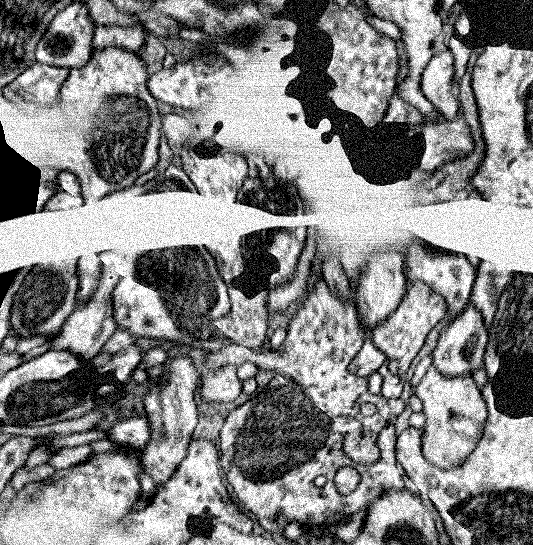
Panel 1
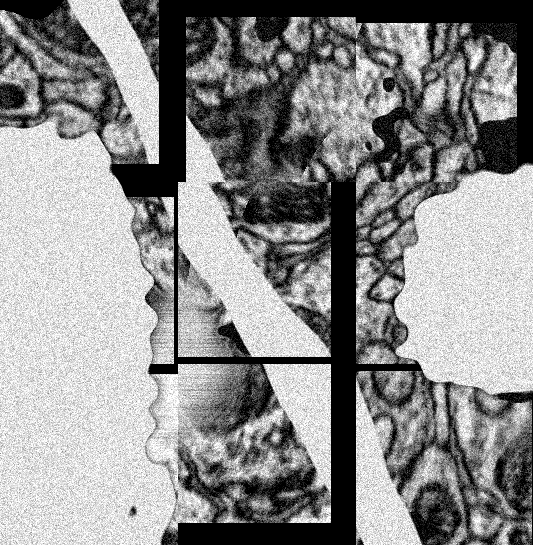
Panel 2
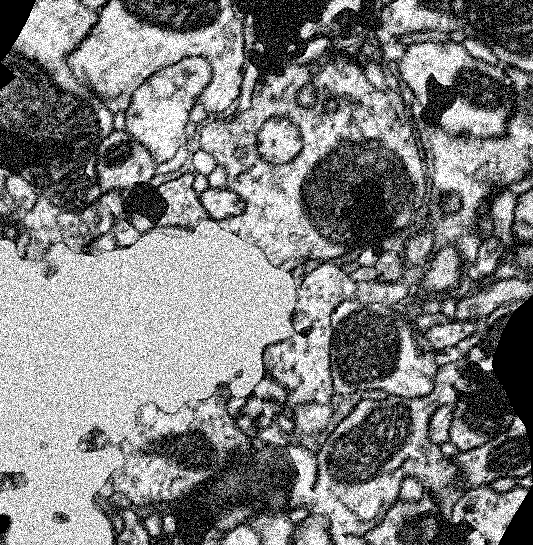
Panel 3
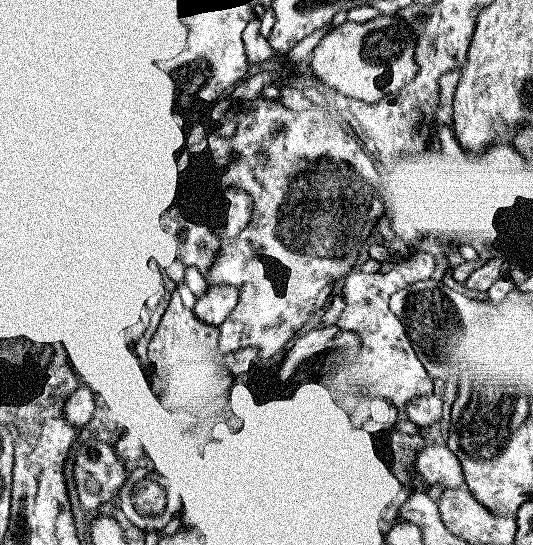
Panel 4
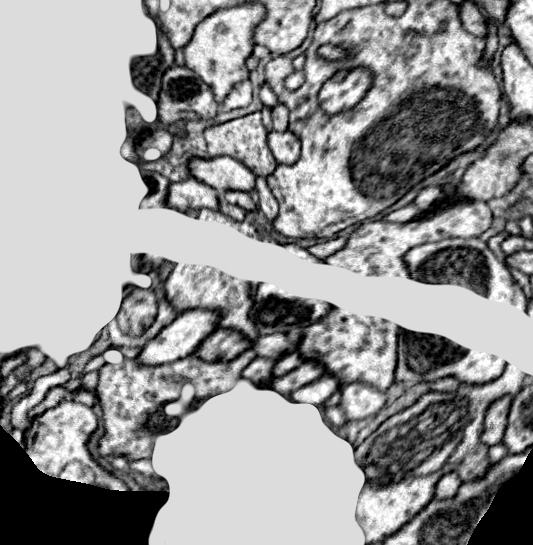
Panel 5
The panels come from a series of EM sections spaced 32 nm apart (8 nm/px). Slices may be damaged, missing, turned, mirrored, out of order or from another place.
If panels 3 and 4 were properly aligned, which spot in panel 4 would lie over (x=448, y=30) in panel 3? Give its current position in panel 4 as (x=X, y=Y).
(x=333, y=15)

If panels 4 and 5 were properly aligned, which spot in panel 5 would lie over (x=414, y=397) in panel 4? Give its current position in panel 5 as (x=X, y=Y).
(x=363, y=384)

